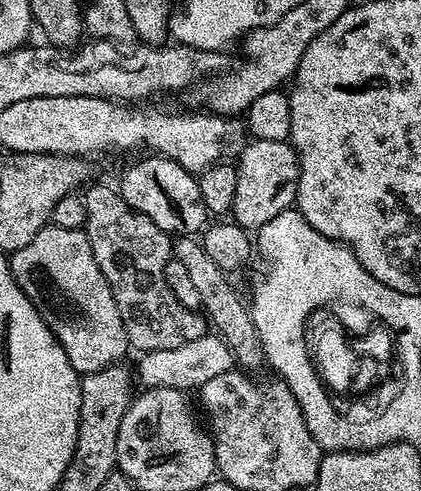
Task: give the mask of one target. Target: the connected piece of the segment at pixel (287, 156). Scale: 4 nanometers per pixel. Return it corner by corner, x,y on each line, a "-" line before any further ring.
251,140
237,154
236,193
232,217
247,231
257,231
268,219
291,208
298,195
298,156
289,141

